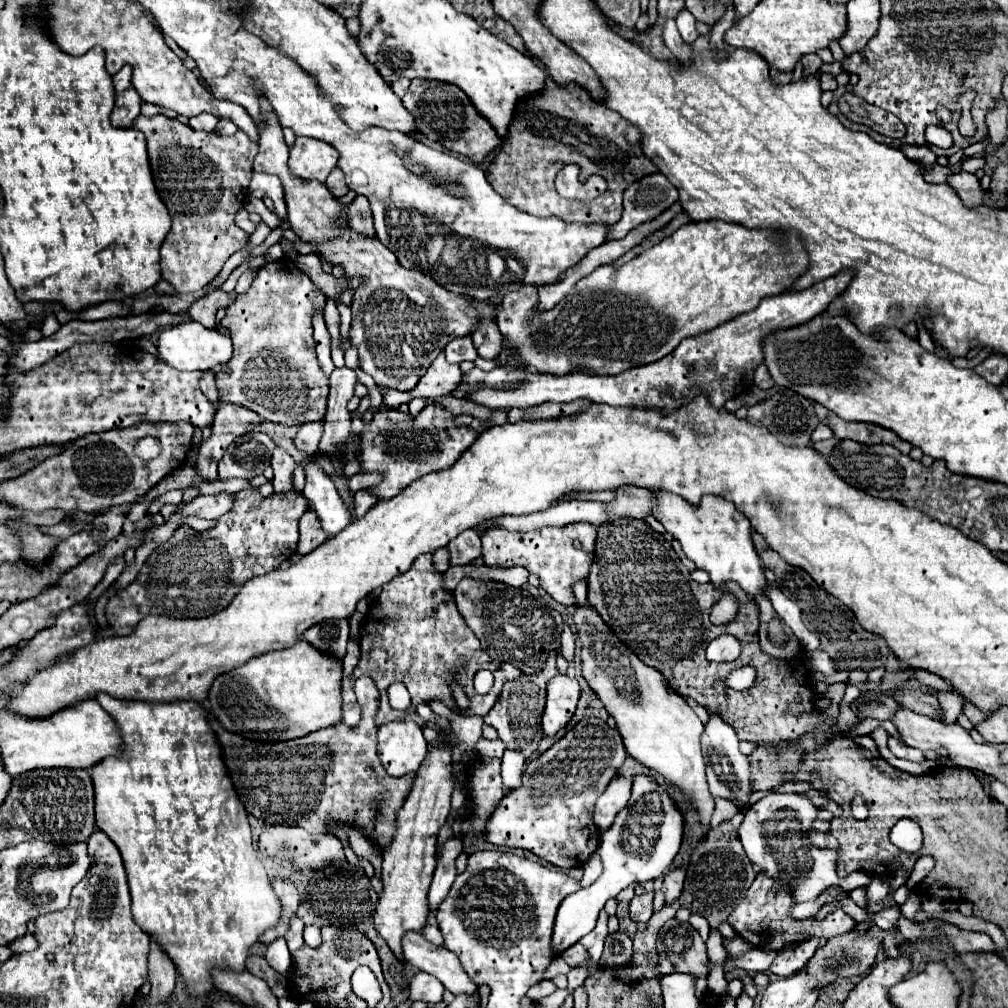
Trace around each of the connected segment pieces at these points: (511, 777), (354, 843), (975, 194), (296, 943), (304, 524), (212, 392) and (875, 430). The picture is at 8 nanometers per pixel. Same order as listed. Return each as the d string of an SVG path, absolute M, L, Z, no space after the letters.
M505 750L503 754L503 764L501 764L501 776L503 776L503 786L505 790L517 790L521 786L521 776L525 770L525 758L521 752L509 752Z
M349 829L347 836L350 841L350 846L354 852L367 859L374 867L376 876L381 878L382 857L375 848L373 842L367 838L360 830Z
M957 172L957 174L953 174L953 176L947 178L947 184L959 194L961 202L963 202L967 208L985 206L985 196L987 196L989 192L981 188L981 184L979 184L979 180L975 178L975 174Z
M295 918L291 922L291 932L285 934L285 940L287 940L287 946L289 946L291 954L305 946L305 942L303 942L303 922L299 918Z
M313 510L305 512L305 516L301 516L299 520L299 546L297 552L303 556L307 552L313 552L319 544L325 542L325 532L321 532L321 528L317 528L317 516L313 516Z
M205 370L199 386L205 392L205 396L209 396L209 400L215 400L215 404L219 404L219 400L217 400L217 388L215 388L215 372Z
M815 404L815 412L819 416L819 420L829 426L833 430L833 434L837 434L839 438L849 438L855 442L863 442L863 444L893 444L897 446L903 454L909 454L911 444L901 440L895 432L879 426L879 424L869 424L869 422L845 422L843 418L839 418L835 412L823 408L821 404Z

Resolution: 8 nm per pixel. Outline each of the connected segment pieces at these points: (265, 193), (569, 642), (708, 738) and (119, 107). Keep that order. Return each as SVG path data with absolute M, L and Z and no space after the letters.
M253 172L251 182L249 182L249 194L257 196L257 198L271 198L275 204L277 216L279 218L287 216L283 188L281 188L281 180L277 180L277 176L271 176L265 172Z
M565 622L561 634L561 649L563 656L570 663L574 659L576 635L573 634L569 625Z
M711 714L709 724L705 726L705 732L701 736L703 746L703 758L707 764L707 782L711 792L719 798L727 798L733 804L749 804L751 798L751 764L745 754L739 750L739 740L735 736L735 730L725 724L717 714Z
M125 64L115 76L115 108L111 114L111 124L117 128L129 128L133 120L139 116L139 106L141 106L141 96L131 84L131 72L133 68Z

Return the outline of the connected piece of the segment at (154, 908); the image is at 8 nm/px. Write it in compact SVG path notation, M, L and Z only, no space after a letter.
M99 694L97 702L117 720L117 726L121 728L121 736L125 740L125 756L113 756L109 760L101 760L97 768L91 772L93 786L95 786L95 818L97 828L105 830L111 840L117 844L123 864L127 870L129 890L133 898L133 918L139 924L139 928L149 934L163 952L173 960L177 972L183 976L187 984L189 996L207 996L209 992L217 990L213 982L213 970L233 970L233 972L245 972L247 970L247 958L249 948L259 942L259 938L273 926L281 922L281 902L277 894L273 892L273 886L267 878L267 872L259 860L259 854L253 846L251 838L251 826L247 822L247 812L243 804L237 800L237 792L233 792L233 784L229 784L229 776L225 776L225 764L221 760L221 750L217 748L217 740L213 740L213 732L209 732L205 710L199 702L181 700L181 702L135 702L135 700L117 700L109 694Z

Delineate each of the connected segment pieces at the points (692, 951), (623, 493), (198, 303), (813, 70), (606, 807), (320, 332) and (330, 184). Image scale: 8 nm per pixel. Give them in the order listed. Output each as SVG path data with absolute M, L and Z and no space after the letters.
M669 920L659 930L657 954L665 956L675 972L695 976L695 996L703 1000L707 992L707 946L689 922Z
M631 486L631 488L617 488L615 494L617 498L609 504L609 512L613 512L613 516L645 520L647 516L653 514L653 504L657 502L657 498L651 490Z
M221 286L211 288L207 296L195 300L189 308L189 316L197 322L201 322L205 328L217 328L215 319L217 308L219 306L229 306L233 302L233 294L227 294L221 290Z
M805 54L801 58L801 64L805 68L805 74L817 74L817 68L823 64L823 60L817 54Z
M613 778L611 784L607 786L607 790L597 798L595 804L595 814L593 814L593 822L595 826L605 832L609 830L609 826L613 824L615 816L625 808L627 800L631 794L631 782L629 778Z
M323 310L313 316L313 328L315 328L317 360L319 360L319 366L325 372L325 376L329 376L335 370L335 366L333 366L333 360L331 360L331 338L329 338L329 332L327 332L327 326L325 326Z
M335 168L335 170L327 176L325 186L329 188L329 192L331 192L335 198L345 196L345 194L349 192L349 188L347 188L347 184L345 184L345 174L341 172L341 168Z

